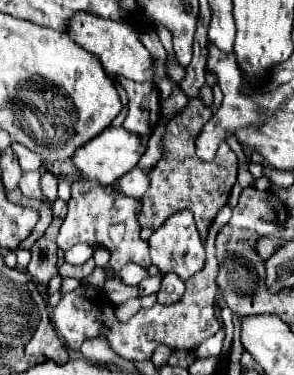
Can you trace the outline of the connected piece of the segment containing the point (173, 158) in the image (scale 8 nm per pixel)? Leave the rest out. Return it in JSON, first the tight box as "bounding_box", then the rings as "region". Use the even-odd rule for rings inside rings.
{"bounding_box":[137,99,239,243],"region":[[[193,99],[187,103],[187,107],[181,113],[177,113],[167,123],[165,133],[163,133],[163,147],[165,147],[163,157],[149,171],[149,189],[147,189],[147,195],[143,195],[143,199],[141,199],[141,213],[137,217],[141,227],[157,229],[175,211],[189,209],[189,211],[193,211],[195,225],[205,243],[205,237],[207,237],[207,231],[211,227],[215,213],[227,203],[229,191],[237,181],[237,165],[239,165],[237,155],[231,151],[231,147],[227,143],[219,145],[215,161],[211,161],[211,163],[201,161],[195,155],[195,149],[189,147],[189,141],[197,139],[197,135],[201,133],[203,125],[209,121],[211,115],[213,115],[213,111],[209,107],[205,107],[201,101]]]}

